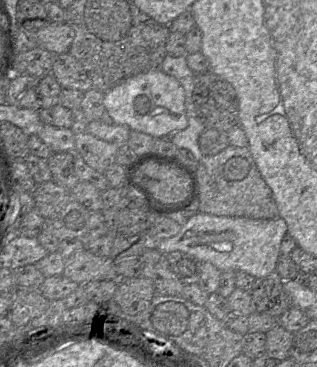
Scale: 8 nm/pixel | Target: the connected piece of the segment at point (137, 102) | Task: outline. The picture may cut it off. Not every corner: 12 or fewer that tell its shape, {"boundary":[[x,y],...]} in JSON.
{"boundary":[[161,68],[104,93],[114,124],[154,138],[188,126],[184,88]]}

